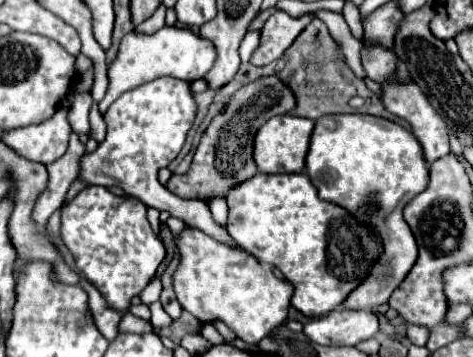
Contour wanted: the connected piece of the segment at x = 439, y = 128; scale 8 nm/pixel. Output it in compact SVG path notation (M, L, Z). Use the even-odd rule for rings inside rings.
M361 39L363 43L363 49L361 49L361 63L363 63L363 69L367 73L369 79L377 81L379 87L381 87L381 103L385 105L385 109L401 119L405 119L413 133L417 135L419 143L423 145L423 153L425 153L425 159L427 163L431 165L435 159L443 157L449 153L449 131L447 131L447 125L443 123L443 119L439 117L439 113L431 107L427 95L421 91L421 87L415 83L415 81L401 81L397 77L397 57L393 53L393 49L387 49L383 45L377 45L377 43L367 43L365 39ZM389 51L393 53L393 59L389 59ZM379 59L389 59L389 61L379 61Z

